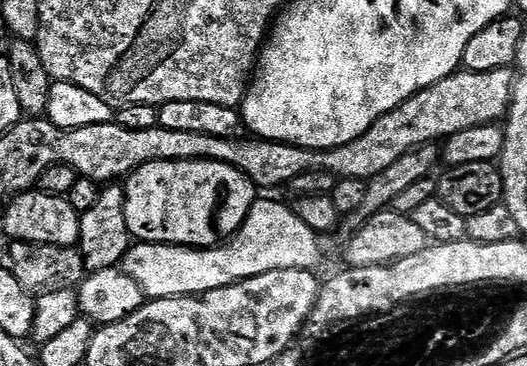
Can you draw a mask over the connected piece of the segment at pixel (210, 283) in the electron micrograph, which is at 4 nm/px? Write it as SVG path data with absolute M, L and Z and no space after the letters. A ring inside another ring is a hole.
M256 198L249 209L245 221L230 239L214 247L178 247L172 243L140 243L131 246L122 261L122 269L141 288L148 300L176 299L186 295L204 295L213 289L228 287L261 273L273 273L277 269L301 269L315 271L323 251L319 248L320 236L287 204L278 203L275 199Z

